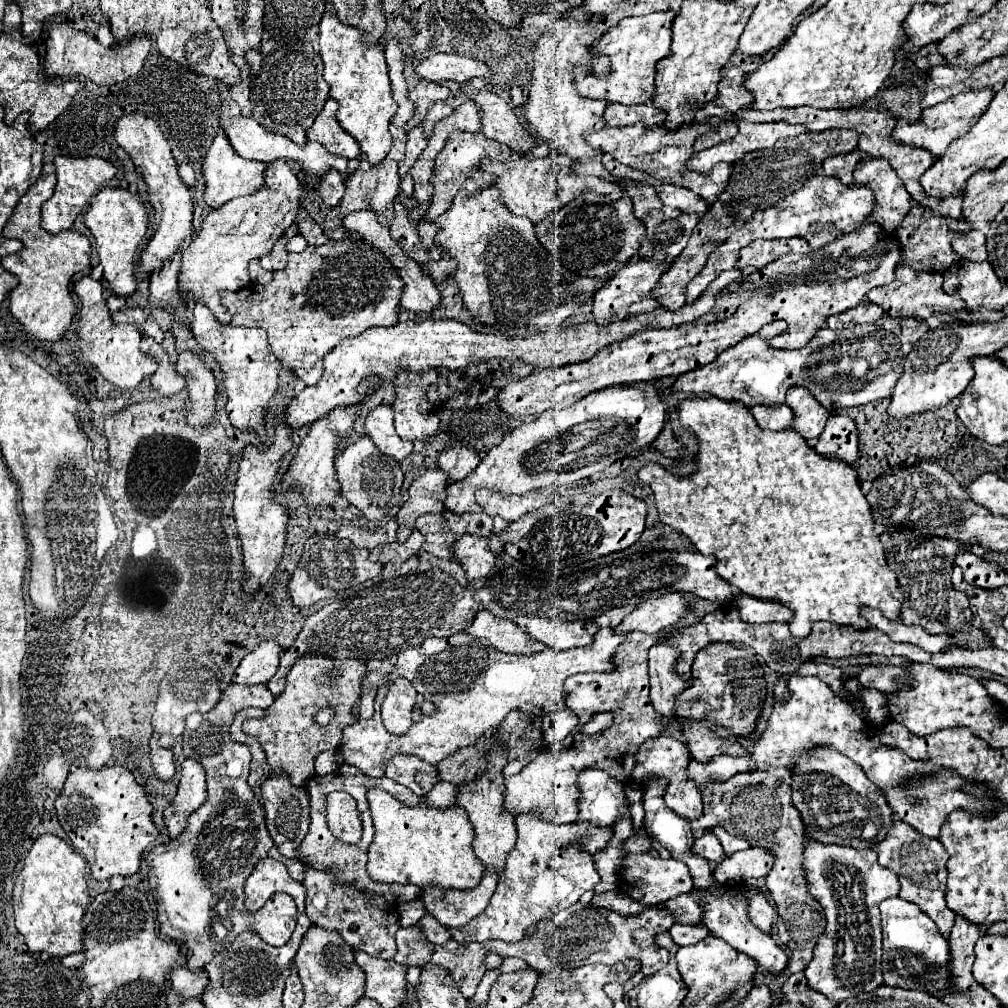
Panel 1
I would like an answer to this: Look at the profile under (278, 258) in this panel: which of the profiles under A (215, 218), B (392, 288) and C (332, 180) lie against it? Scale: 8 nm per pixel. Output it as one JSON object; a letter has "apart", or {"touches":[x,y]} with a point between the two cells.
{"A":{"touches":[273,245]},"B":{"touches":[286,264]},"C":"apart"}

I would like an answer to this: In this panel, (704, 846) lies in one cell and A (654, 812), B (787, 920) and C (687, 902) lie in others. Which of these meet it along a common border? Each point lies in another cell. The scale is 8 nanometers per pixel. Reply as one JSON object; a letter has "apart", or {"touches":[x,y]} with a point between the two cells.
{"A":{"touches":[692,844]},"B":{"touches":[703,830]},"C":"apart"}

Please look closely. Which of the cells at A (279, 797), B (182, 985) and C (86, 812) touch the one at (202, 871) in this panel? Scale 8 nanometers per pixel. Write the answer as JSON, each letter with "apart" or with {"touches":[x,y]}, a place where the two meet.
{"A":{"touches":[265,821]},"B":{"touches":[193,971]},"C":{"touches":[146,850]}}

